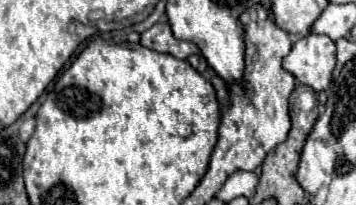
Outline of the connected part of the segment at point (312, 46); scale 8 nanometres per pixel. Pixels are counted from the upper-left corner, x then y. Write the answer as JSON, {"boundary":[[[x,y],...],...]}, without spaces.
{"boundary":[[[310,33],[298,39],[290,53],[282,61],[284,69],[290,71],[300,83],[312,87],[316,93],[328,89],[332,81],[332,71],[336,65],[334,41],[326,35]]]}

